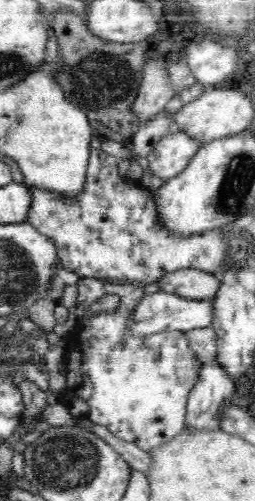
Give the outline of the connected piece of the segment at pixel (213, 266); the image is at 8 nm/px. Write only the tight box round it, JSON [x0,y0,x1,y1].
[25,148,229,283]

